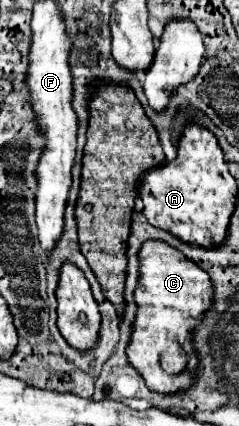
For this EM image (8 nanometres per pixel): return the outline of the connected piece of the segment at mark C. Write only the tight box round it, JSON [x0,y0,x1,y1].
[126,241,214,395]

